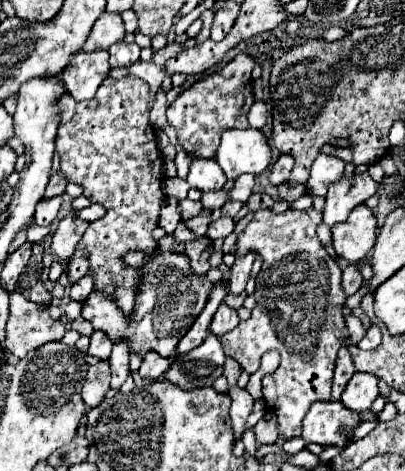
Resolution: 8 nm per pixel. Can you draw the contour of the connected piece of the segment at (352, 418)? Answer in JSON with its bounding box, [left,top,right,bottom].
[304,402,362,448]

